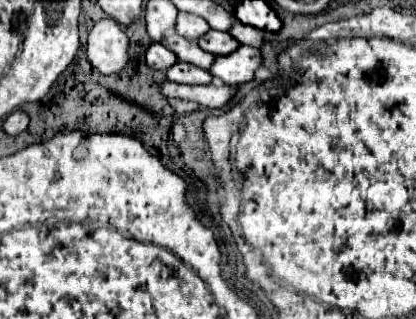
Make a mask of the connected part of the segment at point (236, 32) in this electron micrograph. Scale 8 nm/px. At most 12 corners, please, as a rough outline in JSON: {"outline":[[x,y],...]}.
{"outline":[[238,19],[228,33],[242,45],[260,47],[258,29],[242,25]]}

